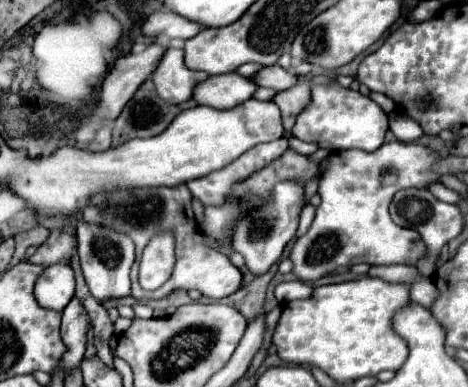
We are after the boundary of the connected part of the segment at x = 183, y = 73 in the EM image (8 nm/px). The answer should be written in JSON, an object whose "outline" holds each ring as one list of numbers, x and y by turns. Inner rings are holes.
{"outline":[[172,46,166,48,158,68,150,76,150,80,156,86,156,94,170,104,180,104,184,100,190,100,192,88,198,82,204,82,206,78,208,78,206,72,188,70,184,66,182,48,172,48],[188,84,194,84,194,86,188,86]]}

